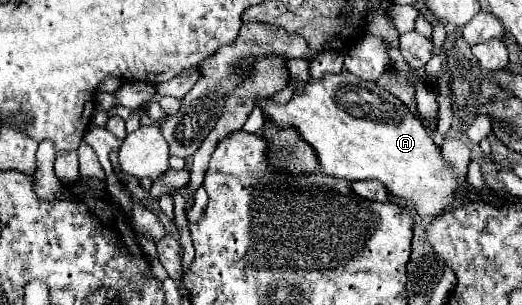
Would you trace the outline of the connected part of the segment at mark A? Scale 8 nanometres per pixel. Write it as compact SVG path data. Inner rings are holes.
M348 70L310 78L302 92L294 92L284 104L258 98L258 108L276 128L294 128L314 148L322 172L356 180L380 180L390 194L411 202L422 218L443 214L456 199L458 182L452 168L428 136L424 124L394 94L362 80ZM448 207L448 208L447 208Z

